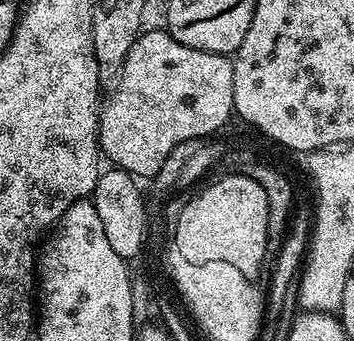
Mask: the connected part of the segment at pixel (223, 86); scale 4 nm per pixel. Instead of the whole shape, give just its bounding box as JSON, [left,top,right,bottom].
[98,28,234,179]

